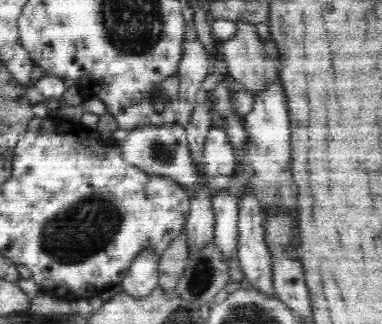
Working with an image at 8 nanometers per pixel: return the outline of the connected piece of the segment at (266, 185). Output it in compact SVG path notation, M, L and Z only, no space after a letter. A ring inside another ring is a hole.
M279 80L272 87L265 88L263 92L253 93L253 97L255 97L253 110L244 117L246 148L242 149L242 154L245 150L245 156L241 160L243 172L239 172L239 178L233 178L233 184L227 189L227 194L237 197L237 200L253 195L257 203L263 204L265 208L281 204L293 212L299 227L298 208L295 208L297 185L291 176L281 176L287 168L290 168L292 157L289 107L287 107L285 89Z

